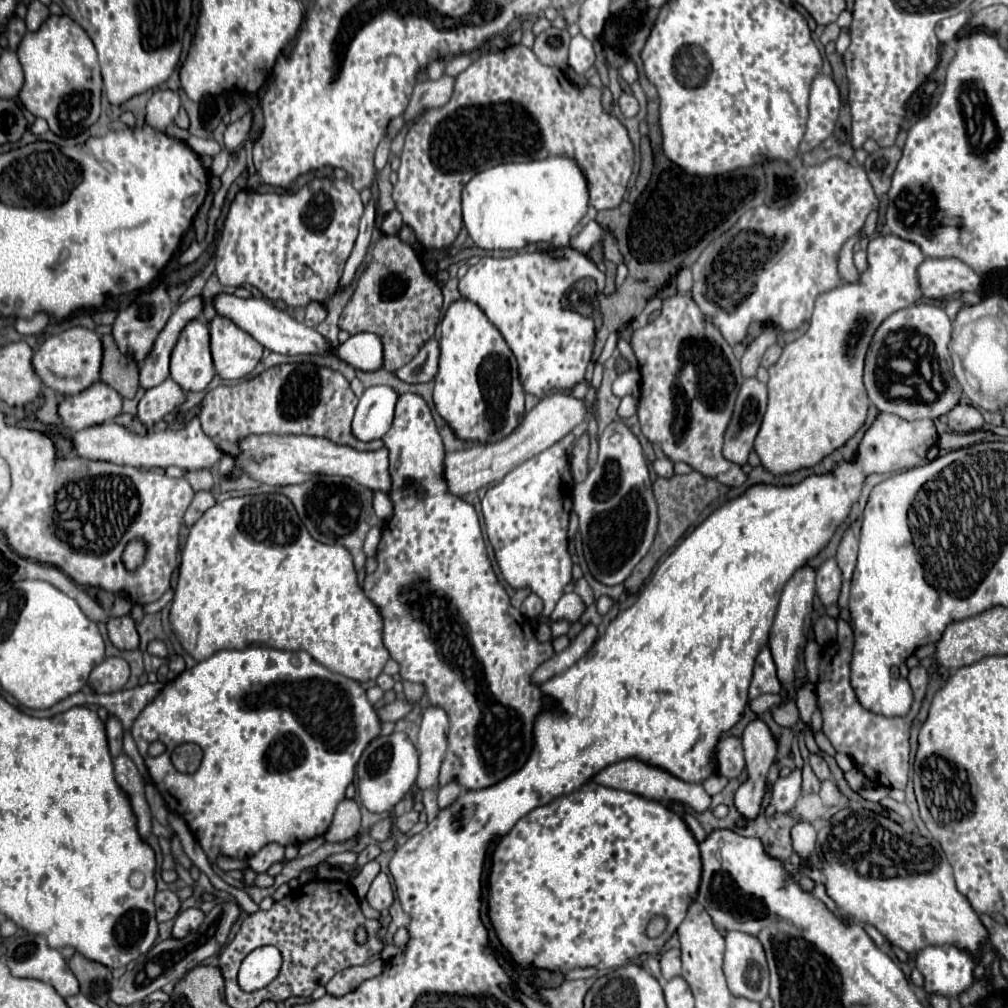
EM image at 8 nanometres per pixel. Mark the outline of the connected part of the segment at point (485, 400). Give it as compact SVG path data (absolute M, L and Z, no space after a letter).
M467 299L453 301L441 321L439 347L441 361L439 371L435 375L433 391L433 401L439 415L451 425L451 429L455 429L455 435L465 441L501 441L503 437L507 437L507 433L511 433L511 429L515 429L515 425L523 419L525 391L519 383L515 355L511 353L497 327L485 317L477 303Z

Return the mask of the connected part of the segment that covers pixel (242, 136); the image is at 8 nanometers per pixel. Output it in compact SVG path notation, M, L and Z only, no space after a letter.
M247 113L243 119L231 123L225 131L225 151L231 151L231 149L239 147L247 139L249 127L251 127L251 113Z

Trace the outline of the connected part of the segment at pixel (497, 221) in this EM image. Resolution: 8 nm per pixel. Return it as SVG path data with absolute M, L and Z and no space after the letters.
M555 155L541 161L527 161L527 163L503 163L481 171L471 177L471 181L461 191L463 203L463 223L473 239L473 243L481 249L521 249L525 243L551 243L555 247L569 245L571 231L585 215L589 207L587 197L587 183L581 169L569 157Z

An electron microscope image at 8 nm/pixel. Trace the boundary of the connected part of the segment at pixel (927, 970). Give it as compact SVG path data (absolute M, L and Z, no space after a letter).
M929 945L925 949L921 949L917 953L917 969L921 971L921 975L925 977L925 991L931 993L931 995L943 995L943 997L959 997L965 989L969 989L975 981L975 961L959 951L957 947L953 945L943 945L943 947L937 947L937 945Z

